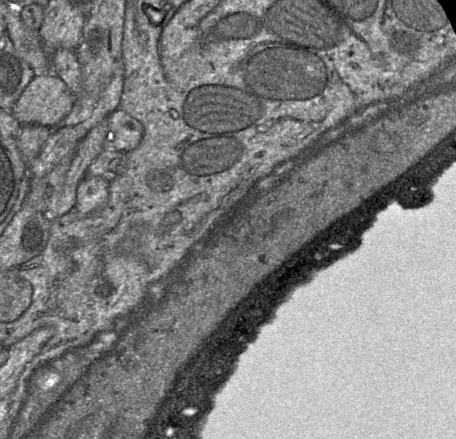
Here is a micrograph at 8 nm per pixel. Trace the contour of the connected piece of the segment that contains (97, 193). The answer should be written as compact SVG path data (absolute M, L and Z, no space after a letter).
M85 176L76 189L74 209L89 215L105 207L109 199L109 182L98 176Z

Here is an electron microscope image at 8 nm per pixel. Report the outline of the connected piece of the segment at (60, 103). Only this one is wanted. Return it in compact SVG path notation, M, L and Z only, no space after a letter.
M53 72L35 76L11 110L22 126L56 127L71 112L75 97Z

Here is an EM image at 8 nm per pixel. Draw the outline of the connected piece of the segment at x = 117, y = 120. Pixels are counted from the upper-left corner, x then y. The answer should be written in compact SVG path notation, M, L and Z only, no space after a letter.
M120 109L107 117L107 124L104 150L129 152L135 149L143 138L144 126Z

